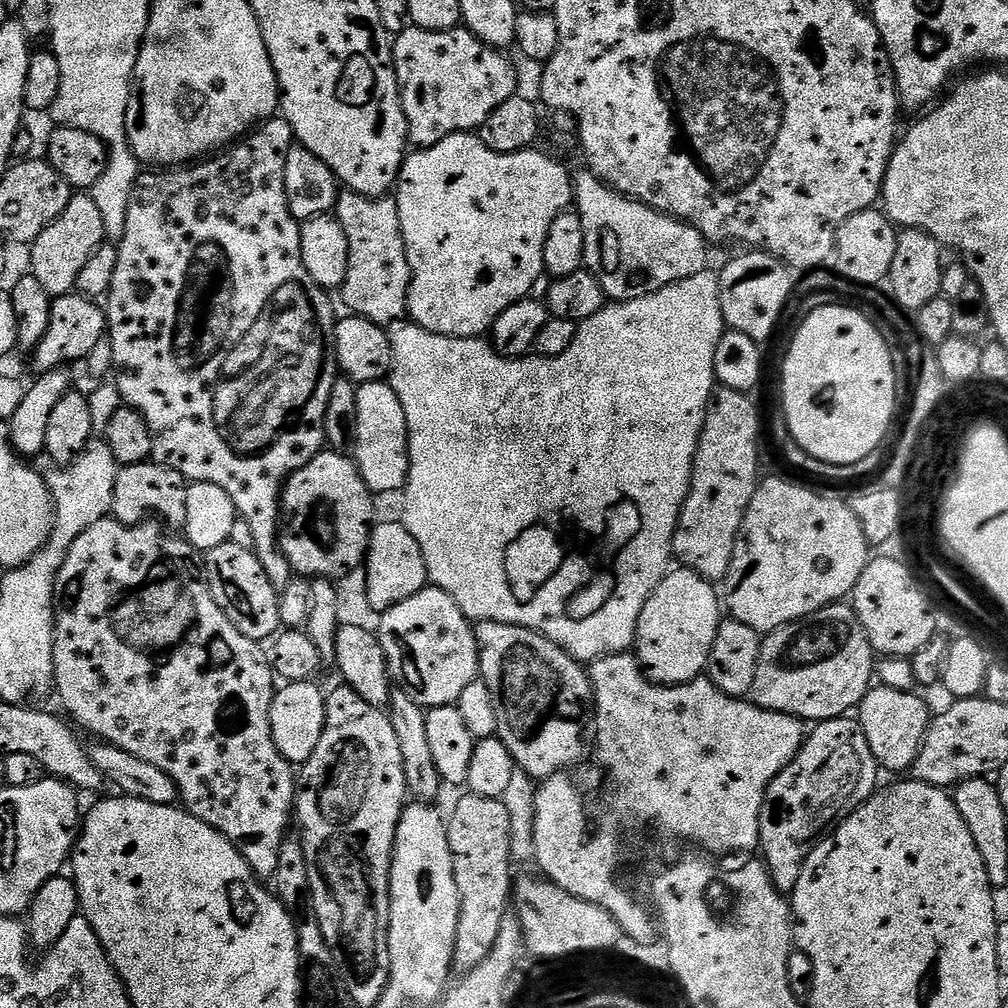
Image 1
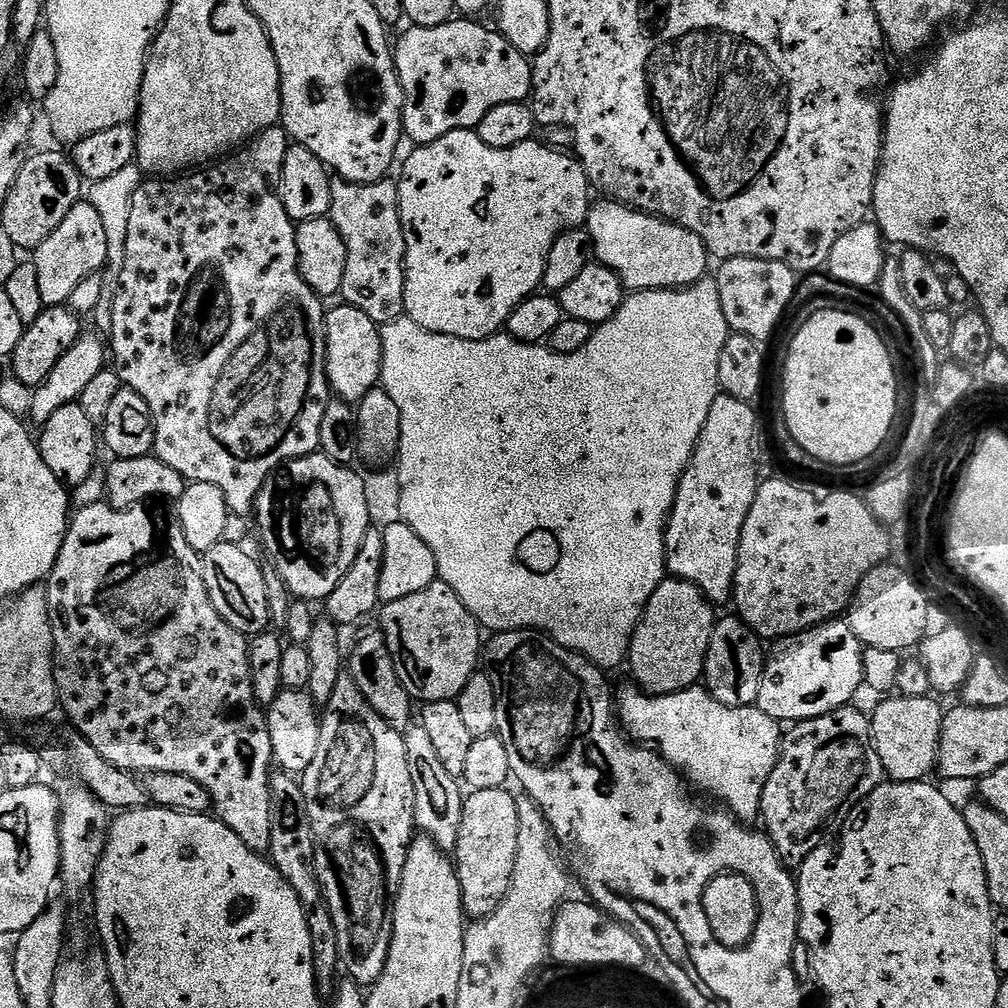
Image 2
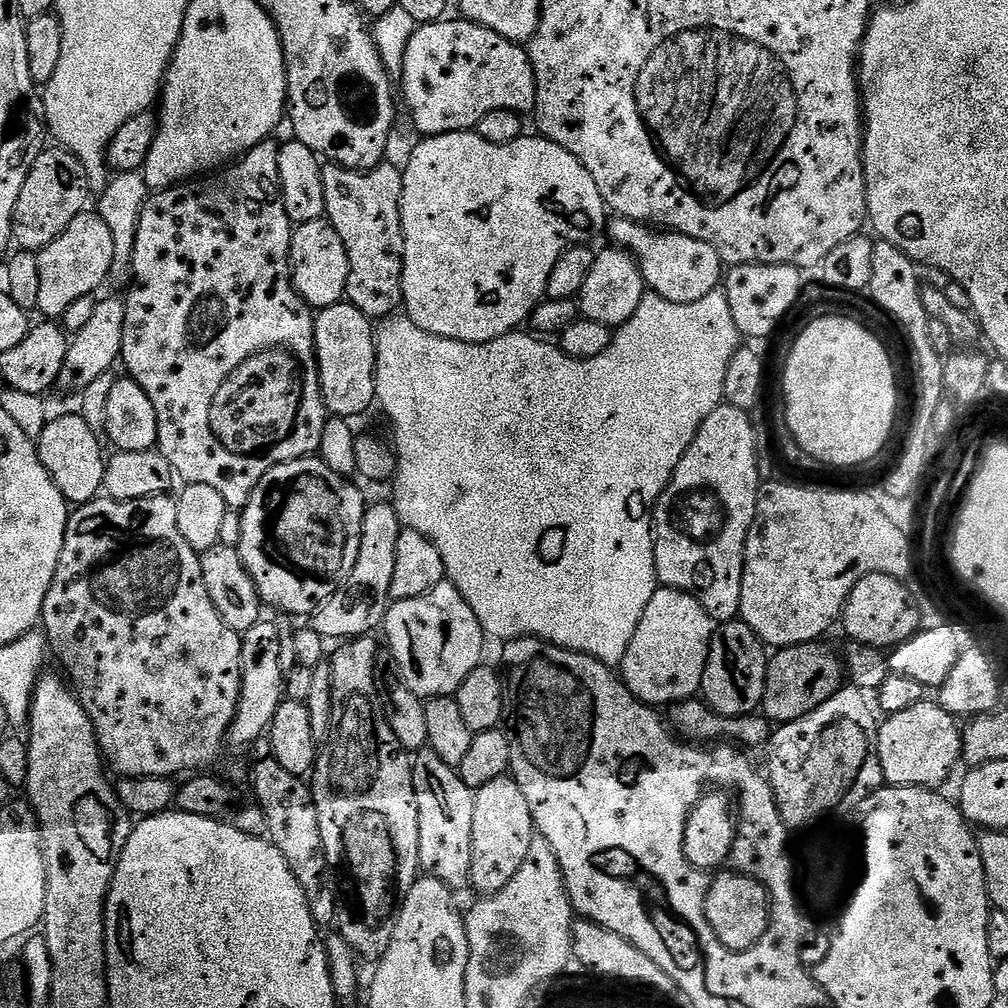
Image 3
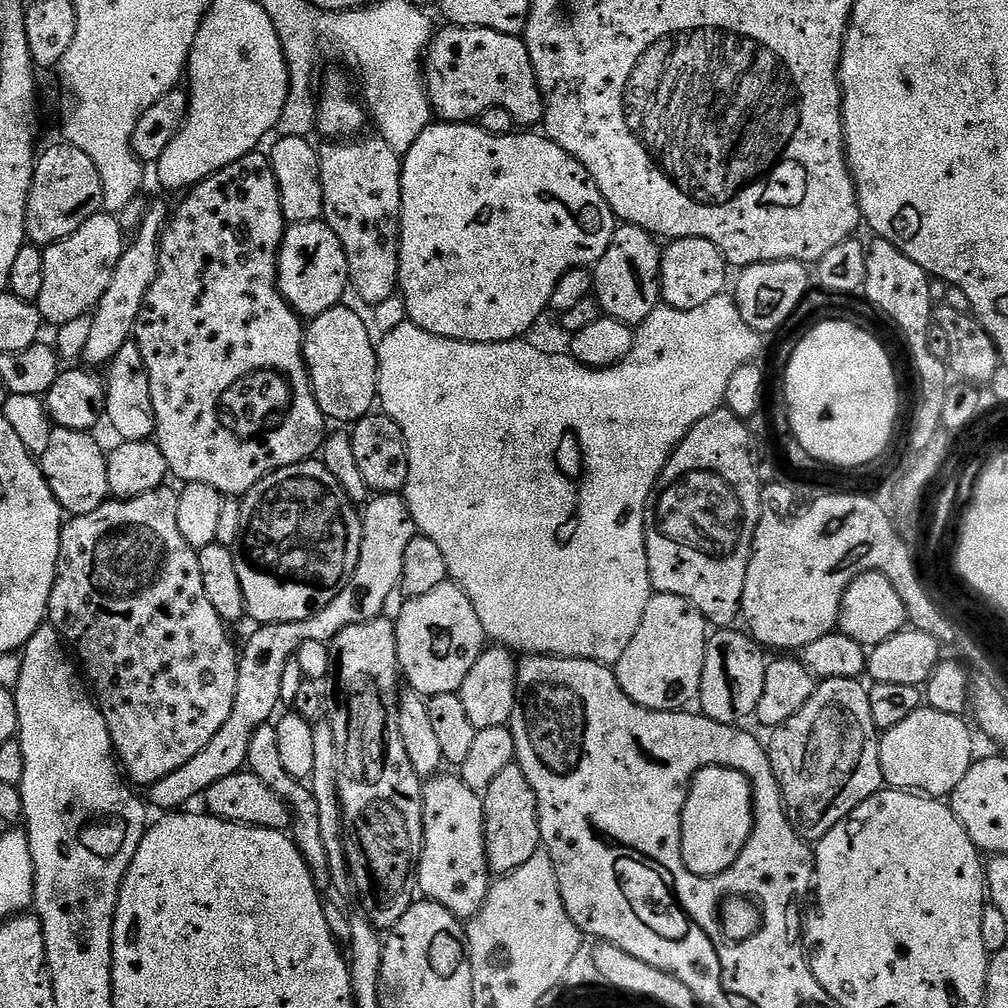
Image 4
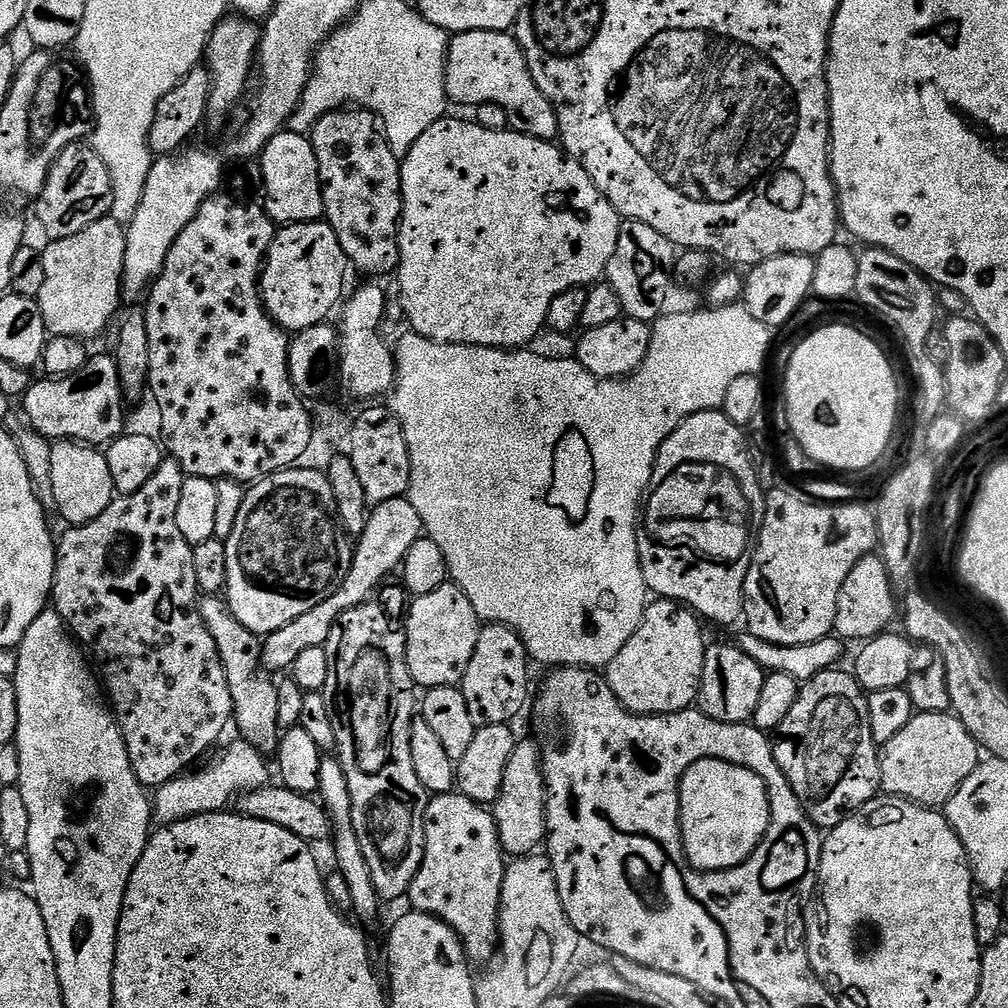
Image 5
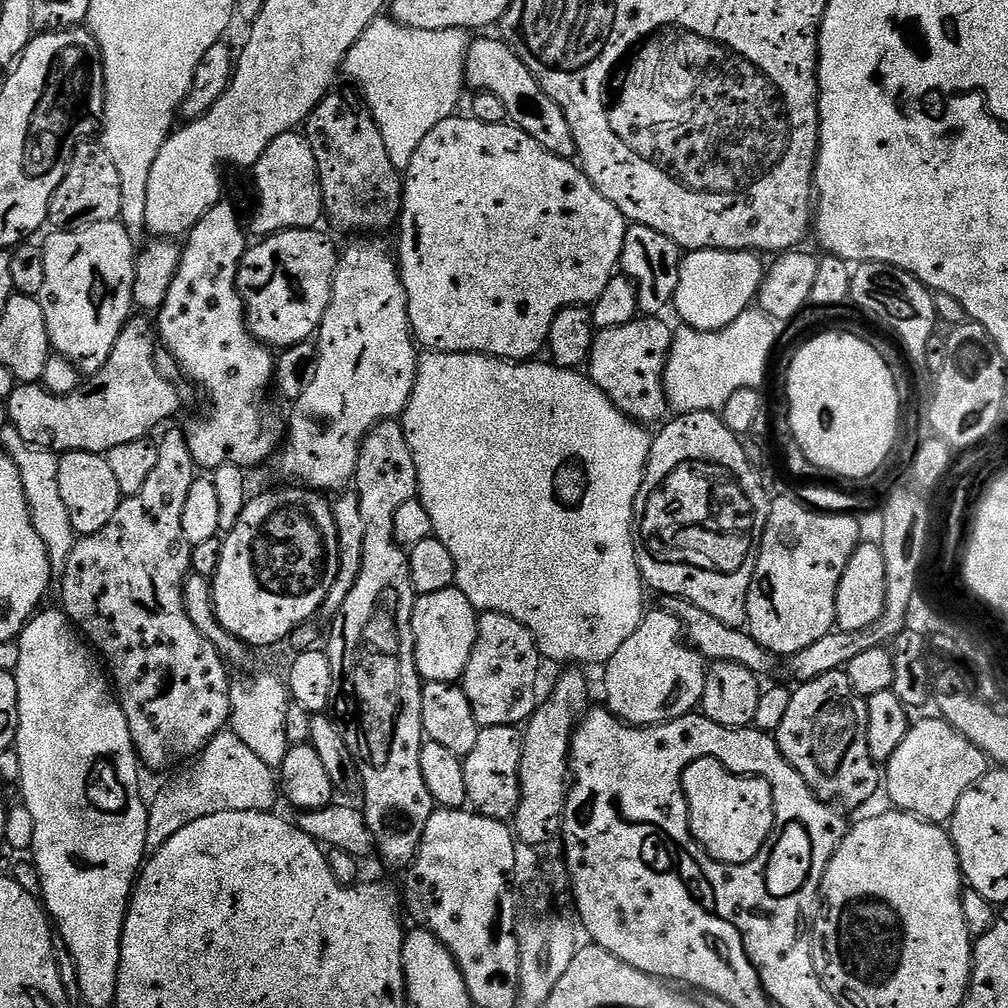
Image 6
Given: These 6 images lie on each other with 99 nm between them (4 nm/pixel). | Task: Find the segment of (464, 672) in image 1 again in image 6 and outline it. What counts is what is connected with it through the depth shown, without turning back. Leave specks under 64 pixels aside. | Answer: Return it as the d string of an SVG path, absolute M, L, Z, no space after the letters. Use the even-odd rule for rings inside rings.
M455 586L417 599L412 611L412 629L416 643L416 669L420 672L421 681L447 684L463 681L474 650L477 619L476 608Z

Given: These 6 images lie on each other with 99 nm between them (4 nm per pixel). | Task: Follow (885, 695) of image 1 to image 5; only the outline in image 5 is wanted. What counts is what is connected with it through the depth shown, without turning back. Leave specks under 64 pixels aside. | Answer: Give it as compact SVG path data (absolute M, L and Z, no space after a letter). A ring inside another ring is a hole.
M951 711L916 712L910 723L882 745L879 753L881 789L889 796L925 806L947 804L982 760L980 745Z

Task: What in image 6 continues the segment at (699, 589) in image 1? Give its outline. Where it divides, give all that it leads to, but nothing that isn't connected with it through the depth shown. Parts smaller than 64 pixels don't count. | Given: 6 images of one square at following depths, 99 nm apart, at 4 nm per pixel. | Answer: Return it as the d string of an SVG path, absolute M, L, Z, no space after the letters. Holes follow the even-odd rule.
M663 610L649 611L645 615L638 630L634 630L634 634L630 634L630 638L622 642L618 654L614 654L614 658L608 660L603 672L604 692L608 695L607 707L624 723L633 726L667 724L669 720L677 720L680 716L689 715L695 709L692 707L695 704L697 707L704 699L706 661L695 648L682 639L680 619Z

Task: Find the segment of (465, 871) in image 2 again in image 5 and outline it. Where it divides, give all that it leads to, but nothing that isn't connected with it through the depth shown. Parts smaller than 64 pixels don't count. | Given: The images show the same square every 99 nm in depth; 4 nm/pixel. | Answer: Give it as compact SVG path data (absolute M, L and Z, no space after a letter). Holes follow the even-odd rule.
M521 739L510 762L506 764L506 778L494 805L500 845L512 858L533 855L545 843L548 834L548 788L544 784L544 766L540 763L540 746L535 739Z

